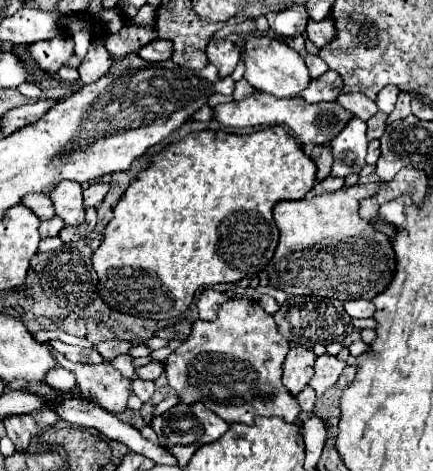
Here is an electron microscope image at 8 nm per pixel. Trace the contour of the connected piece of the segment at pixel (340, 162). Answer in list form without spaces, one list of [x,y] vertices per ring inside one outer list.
[[[358,117],[350,119],[350,123],[332,139],[330,147],[334,151],[334,177],[348,177],[352,173],[360,173],[366,165],[366,123]]]

